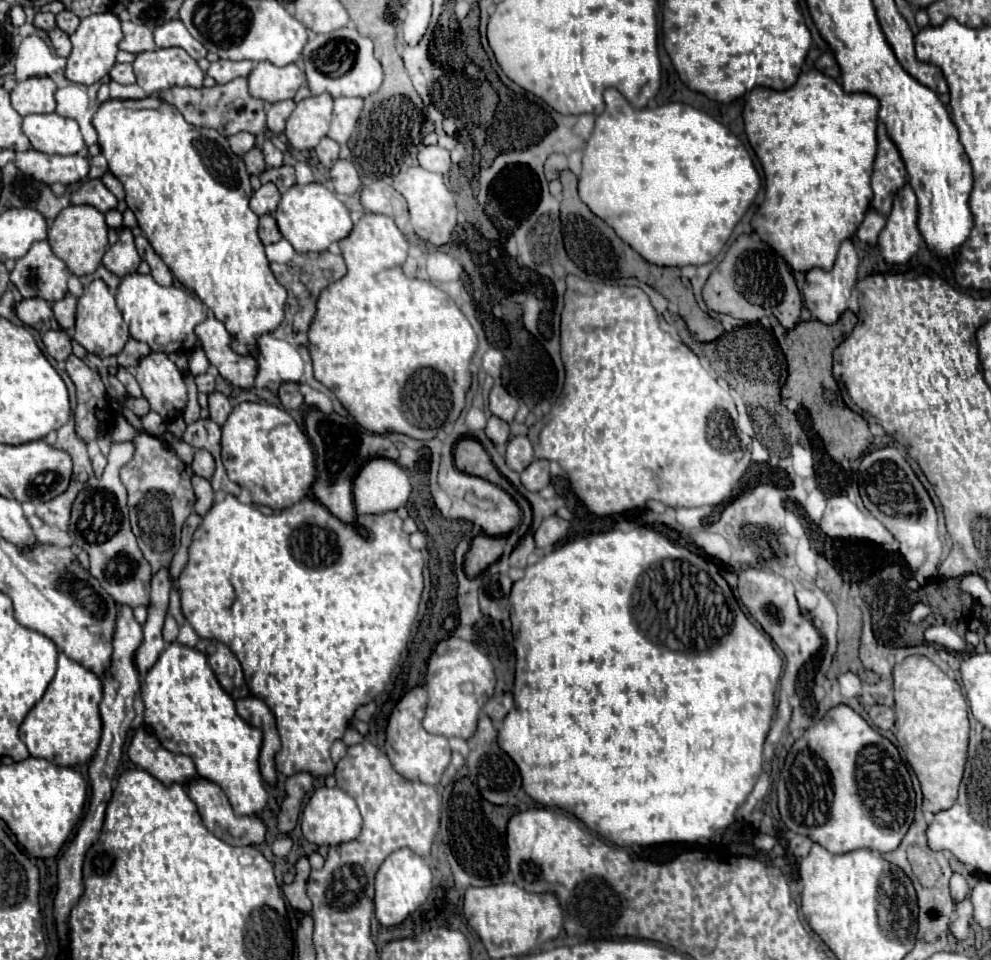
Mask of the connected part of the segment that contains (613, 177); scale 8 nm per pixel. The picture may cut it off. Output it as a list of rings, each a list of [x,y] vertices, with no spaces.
[[[616,88],[604,92],[604,102],[606,110],[596,118],[594,132],[584,150],[578,182],[580,200],[652,264],[682,268],[714,260],[762,184],[744,144],[724,124],[688,104],[672,102],[654,110],[638,110]]]

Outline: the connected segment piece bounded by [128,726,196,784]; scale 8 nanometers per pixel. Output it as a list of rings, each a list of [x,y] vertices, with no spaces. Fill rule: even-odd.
[[[138,726],[128,746],[128,756],[134,764],[150,772],[164,784],[186,784],[188,778],[196,776],[194,762],[186,754],[168,752],[146,726]]]

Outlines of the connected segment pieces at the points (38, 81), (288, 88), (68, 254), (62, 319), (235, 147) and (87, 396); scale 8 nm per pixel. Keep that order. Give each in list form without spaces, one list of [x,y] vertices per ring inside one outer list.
[[[28,78],[24,82],[18,82],[16,88],[10,92],[12,106],[20,116],[28,114],[42,114],[42,112],[54,112],[56,100],[54,100],[56,84],[52,78]]]
[[[258,62],[248,76],[250,94],[270,104],[294,98],[298,88],[304,84],[304,70],[296,64],[274,66],[272,62]]]
[[[70,204],[52,222],[48,230],[48,244],[52,246],[52,252],[70,268],[72,274],[76,276],[92,274],[102,262],[102,256],[108,248],[108,226],[104,214],[88,204],[86,206]]]
[[[70,292],[62,298],[62,300],[58,300],[58,302],[54,302],[52,304],[52,308],[54,308],[54,316],[56,316],[56,320],[58,320],[58,324],[62,326],[62,328],[72,328],[74,326],[74,316],[76,316],[76,296],[72,296]]]
[[[238,132],[234,136],[228,136],[228,142],[232,152],[238,156],[244,156],[250,148],[254,148],[254,136],[250,136],[248,132]]]
[[[70,354],[66,360],[66,372],[76,384],[78,406],[76,406],[76,432],[84,442],[96,440],[98,428],[110,424],[112,416],[108,410],[106,390],[98,372],[90,370],[78,356]]]

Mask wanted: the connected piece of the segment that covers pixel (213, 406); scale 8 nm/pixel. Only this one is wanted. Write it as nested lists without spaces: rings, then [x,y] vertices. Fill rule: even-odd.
[[[212,392],[212,394],[208,394],[208,404],[210,404],[210,418],[218,426],[222,426],[226,422],[228,414],[232,412],[230,400],[224,394],[220,394],[220,392]]]

